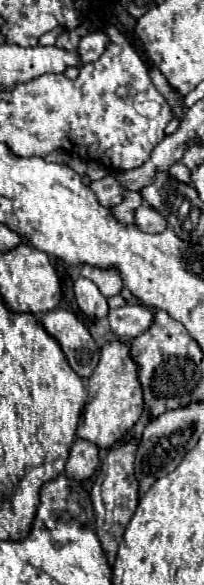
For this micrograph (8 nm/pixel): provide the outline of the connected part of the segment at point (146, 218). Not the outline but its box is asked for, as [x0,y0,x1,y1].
[135,205,167,233]

